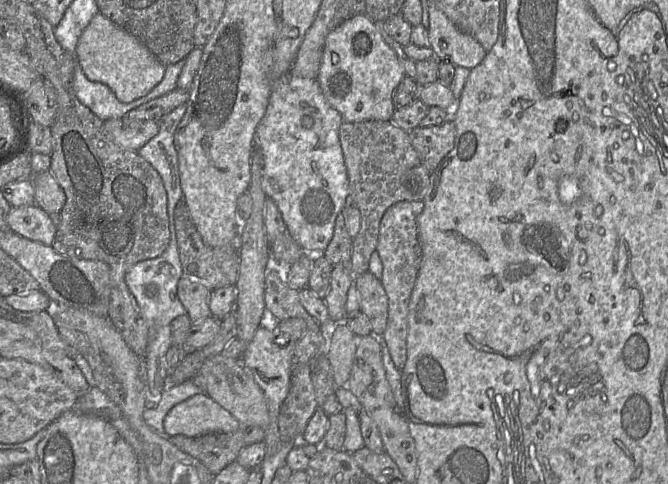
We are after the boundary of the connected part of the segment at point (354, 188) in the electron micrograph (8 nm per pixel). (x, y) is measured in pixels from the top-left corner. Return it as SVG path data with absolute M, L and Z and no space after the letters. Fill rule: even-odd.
M367 120L362 122L345 122L339 127L339 140L347 169L350 194L354 196L361 214L361 227L353 240L350 268L354 276L369 271L372 253L376 250L380 223L385 211L400 201L421 201L429 191L430 172L422 164L413 148L408 132L401 129L392 121Z

